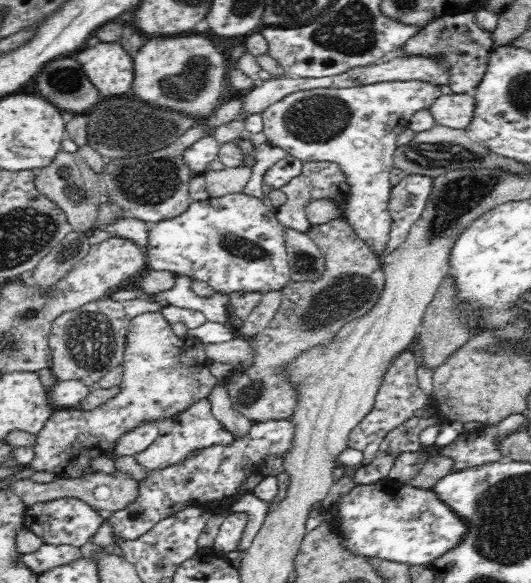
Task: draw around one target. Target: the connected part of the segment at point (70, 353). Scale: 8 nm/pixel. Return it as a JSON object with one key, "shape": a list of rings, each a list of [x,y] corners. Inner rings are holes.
{"shape":[[[110,298],[84,304],[75,310],[65,312],[58,316],[51,328],[49,349],[52,357],[50,370],[58,382],[68,380],[80,380],[90,388],[96,387],[97,383],[107,375],[107,372],[118,368],[124,360],[124,351],[127,344],[127,332],[130,328],[130,320],[138,314],[151,311],[159,311],[163,306],[159,301],[147,299],[113,300]]]}

